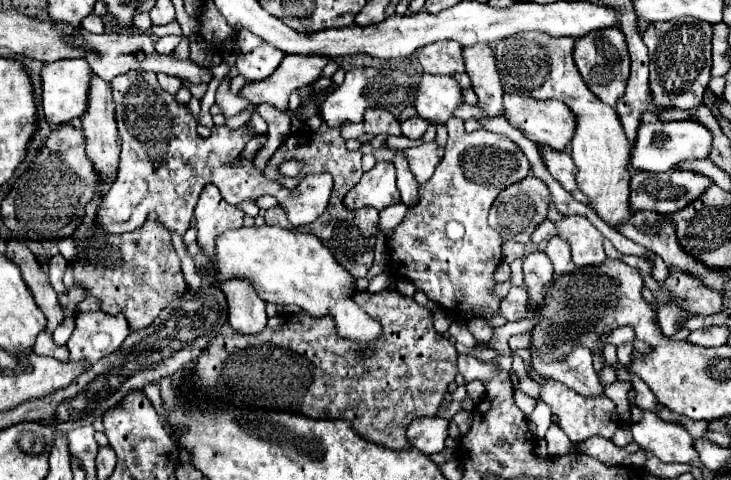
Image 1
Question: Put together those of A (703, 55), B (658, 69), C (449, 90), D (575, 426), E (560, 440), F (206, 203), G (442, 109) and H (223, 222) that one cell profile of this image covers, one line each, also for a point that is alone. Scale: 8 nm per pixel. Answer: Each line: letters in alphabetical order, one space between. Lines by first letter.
A B
C G
D
E
F H

